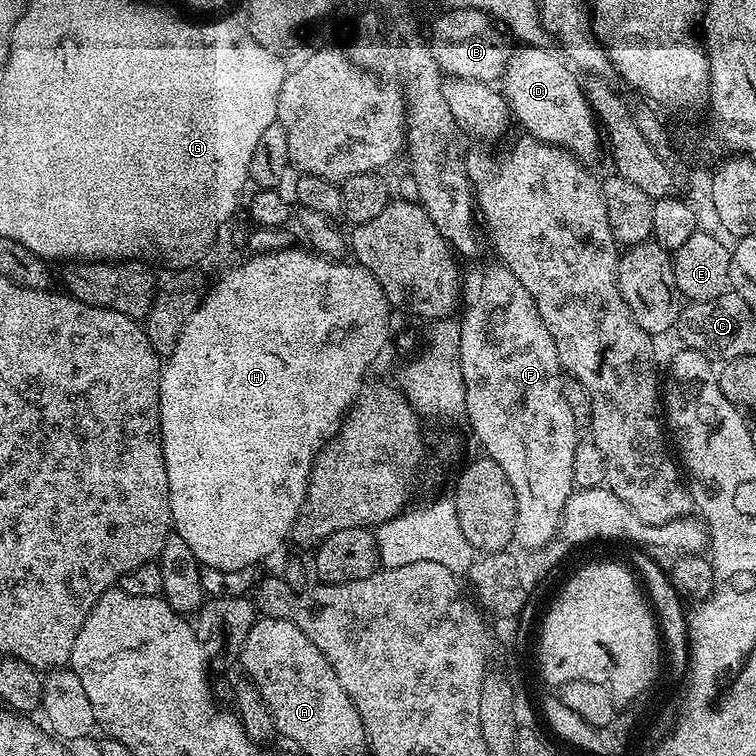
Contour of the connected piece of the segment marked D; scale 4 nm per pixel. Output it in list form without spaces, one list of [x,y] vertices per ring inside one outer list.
[[[520,46],[517,49],[509,55],[508,68],[502,77],[502,91],[513,117],[520,120],[527,135],[547,144],[559,144],[581,158],[594,155],[602,148],[602,129],[581,81],[576,81],[577,73],[548,48]]]

